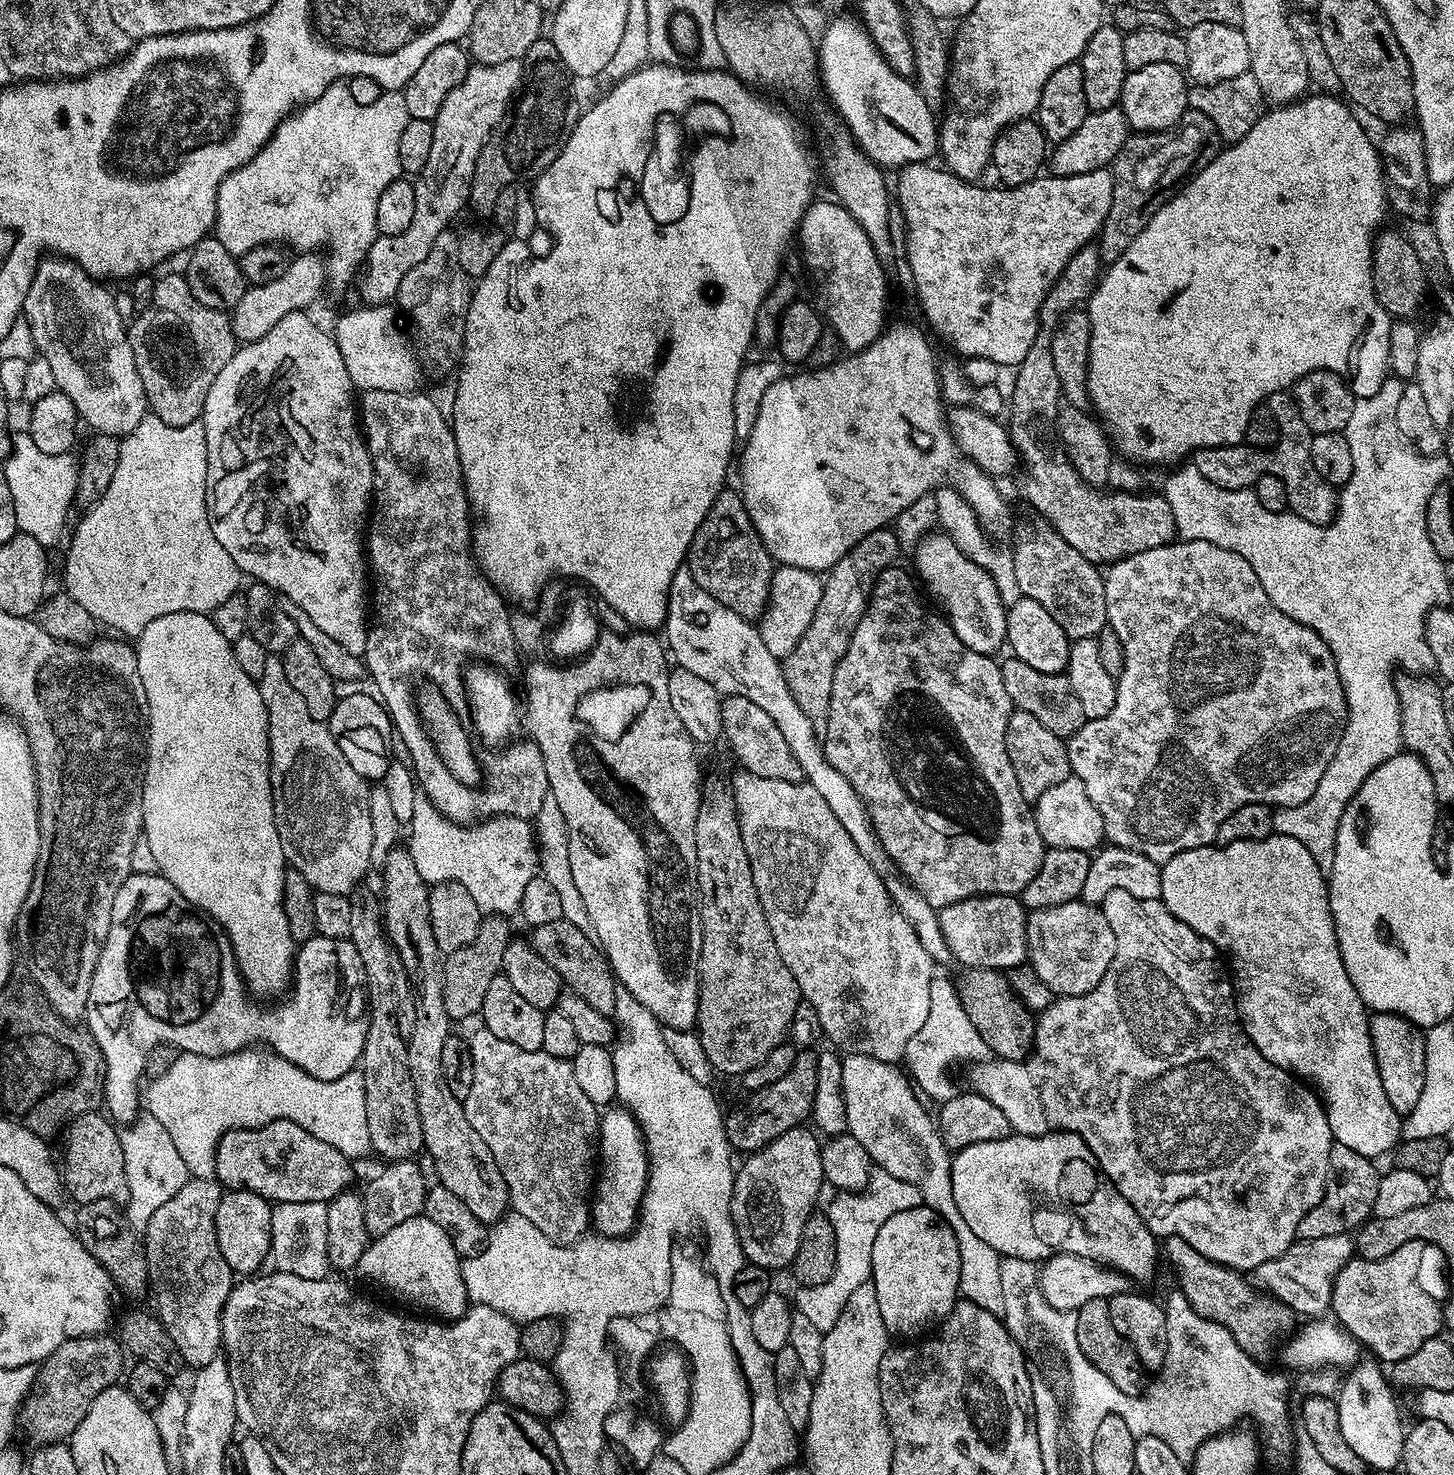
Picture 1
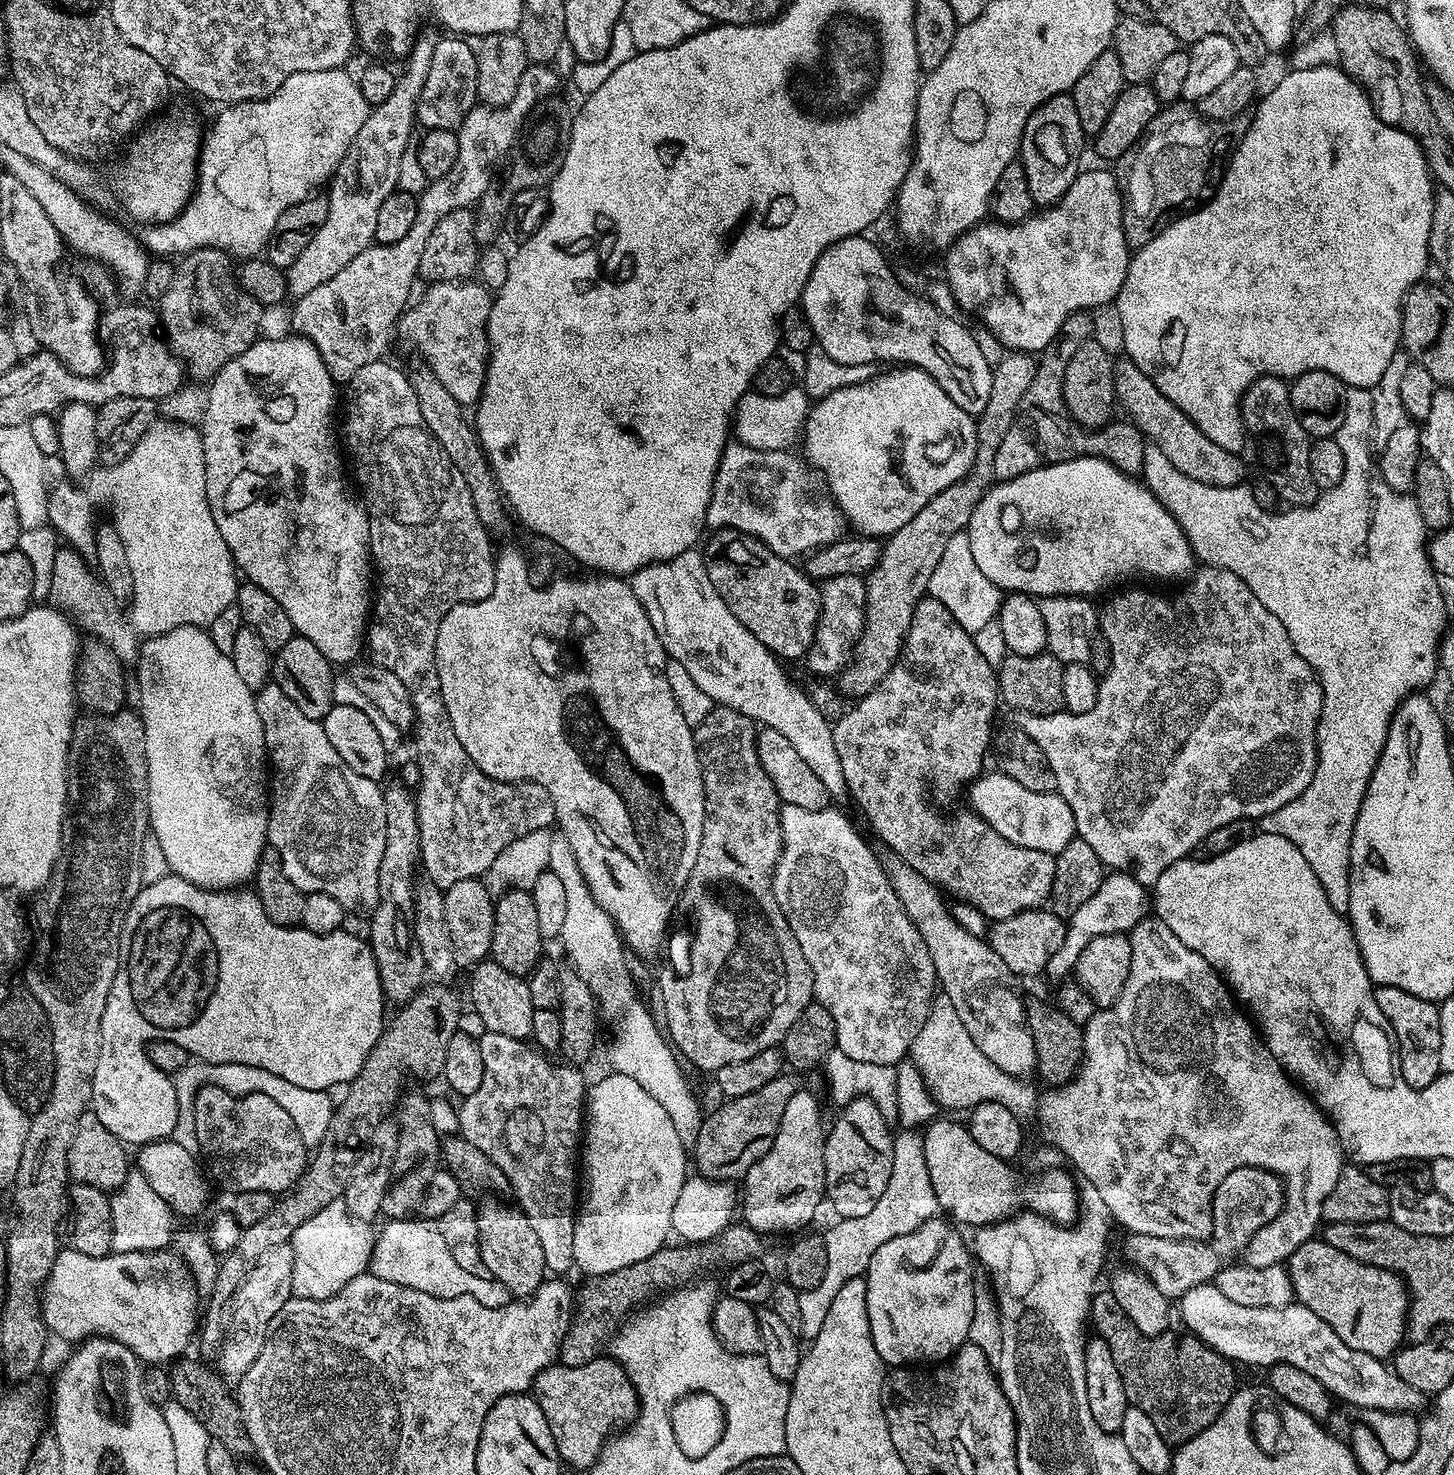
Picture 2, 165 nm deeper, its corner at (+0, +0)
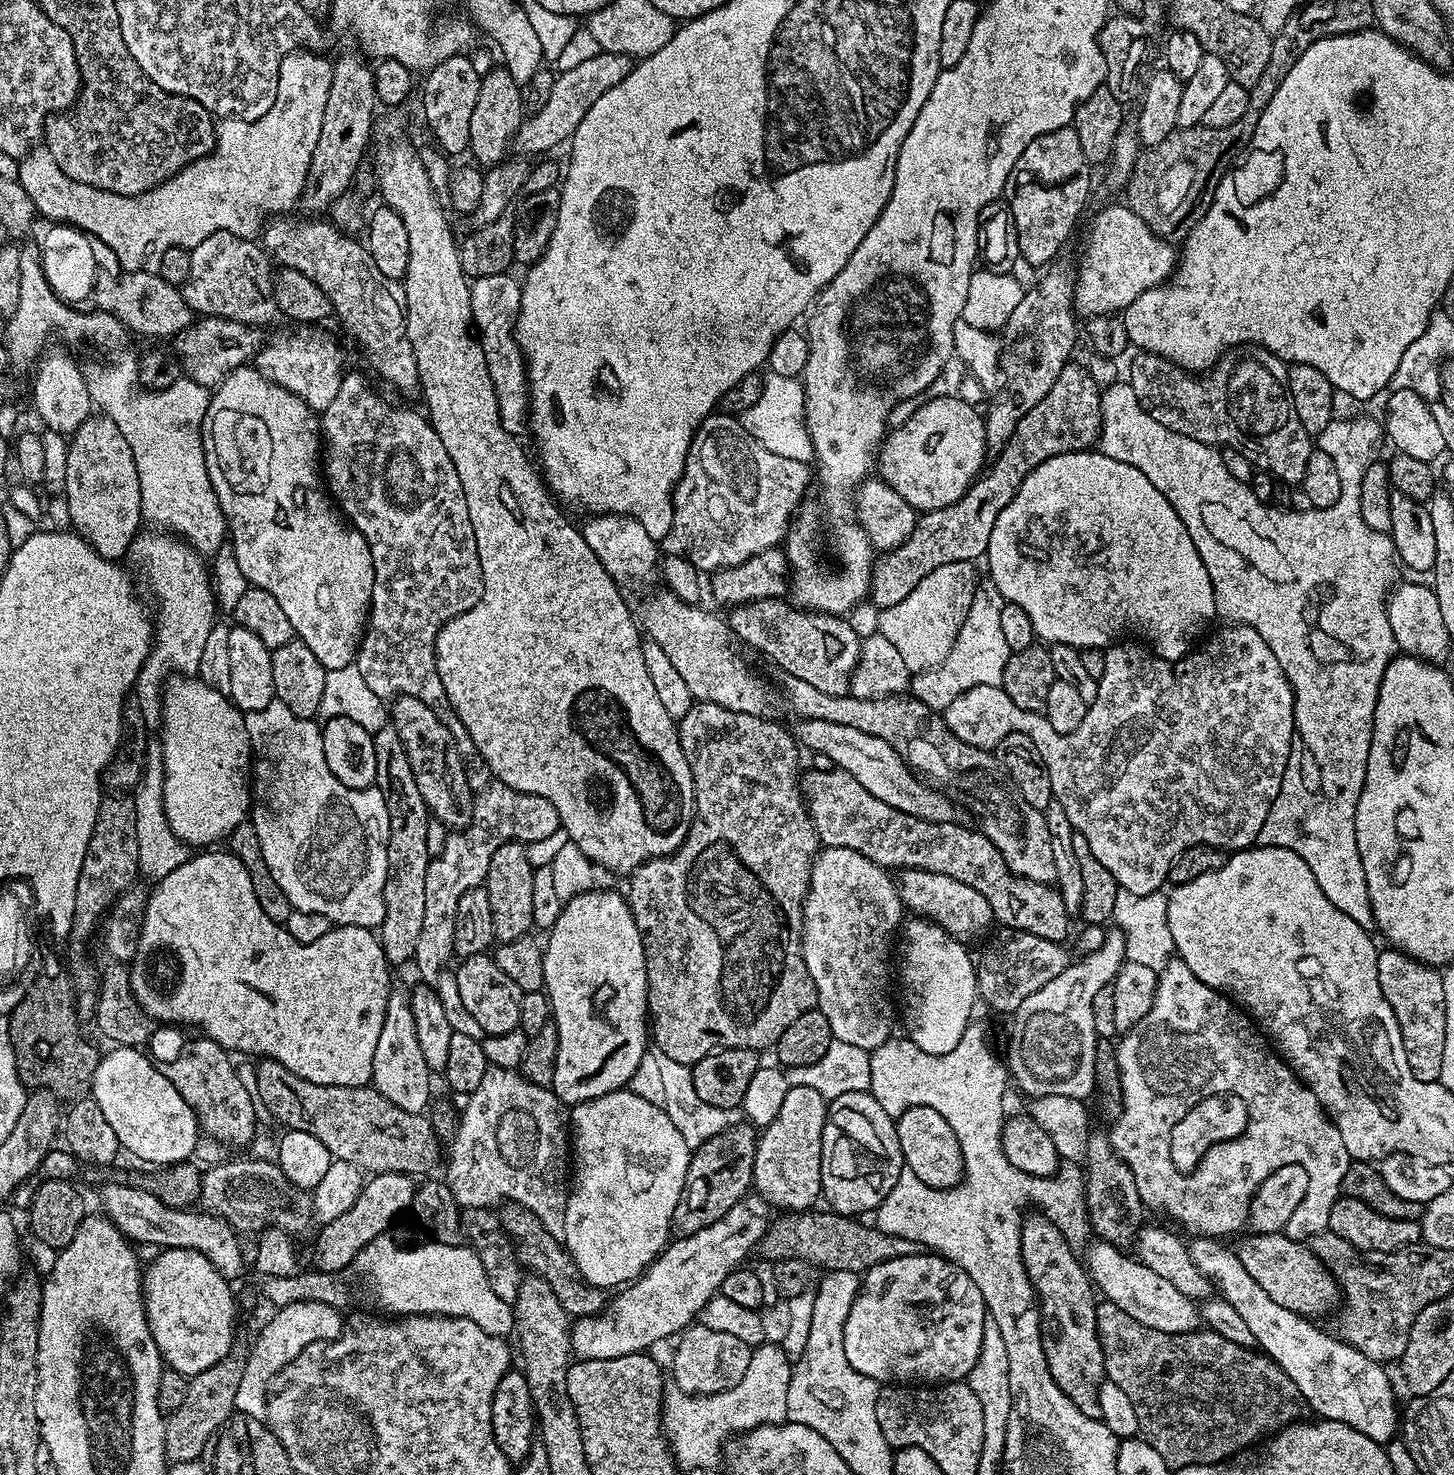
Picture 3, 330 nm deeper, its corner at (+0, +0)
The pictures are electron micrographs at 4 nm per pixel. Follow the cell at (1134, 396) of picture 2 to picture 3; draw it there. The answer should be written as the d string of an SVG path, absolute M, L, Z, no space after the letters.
M1244 346L1239 350L1225 352L1220 361L1207 372L1193 374L1153 352L1137 351L1135 355L1128 364L1126 384L1134 390L1134 398L1138 398L1142 410L1146 410L1154 422L1162 422L1166 430L1186 434L1186 438L1194 438L1221 450L1238 450L1252 463L1253 469L1268 473L1281 485L1303 485L1306 462L1310 462L1310 454L1314 451L1314 440L1302 422L1298 422L1298 414L1288 389L1289 365L1285 361L1259 346Z

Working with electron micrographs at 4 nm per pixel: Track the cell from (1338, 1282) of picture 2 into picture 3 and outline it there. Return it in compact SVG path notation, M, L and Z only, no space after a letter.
M1283 1231L1274 1233L1252 1234L1238 1247L1238 1255L1242 1266L1246 1266L1246 1274L1278 1302L1286 1310L1299 1316L1317 1318L1324 1316L1332 1307L1339 1305L1342 1293L1332 1271L1322 1263L1311 1247L1299 1239L1285 1235Z

